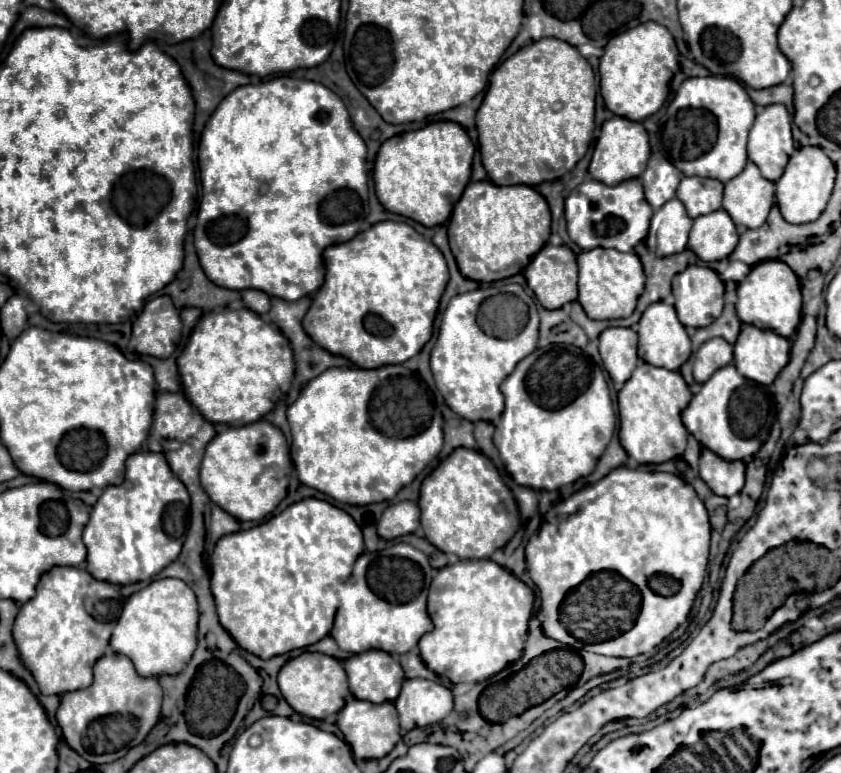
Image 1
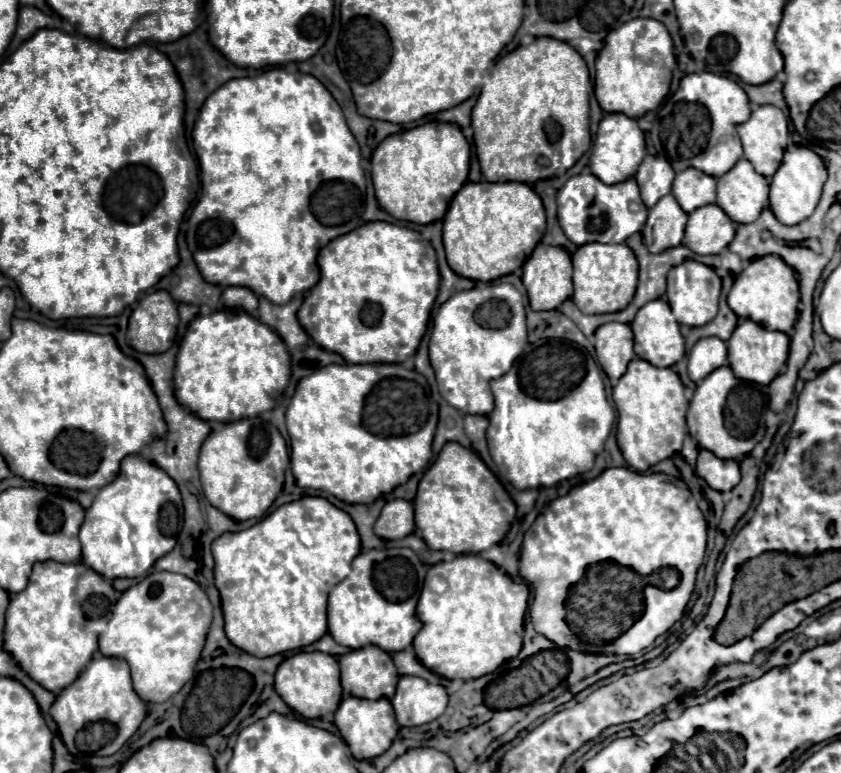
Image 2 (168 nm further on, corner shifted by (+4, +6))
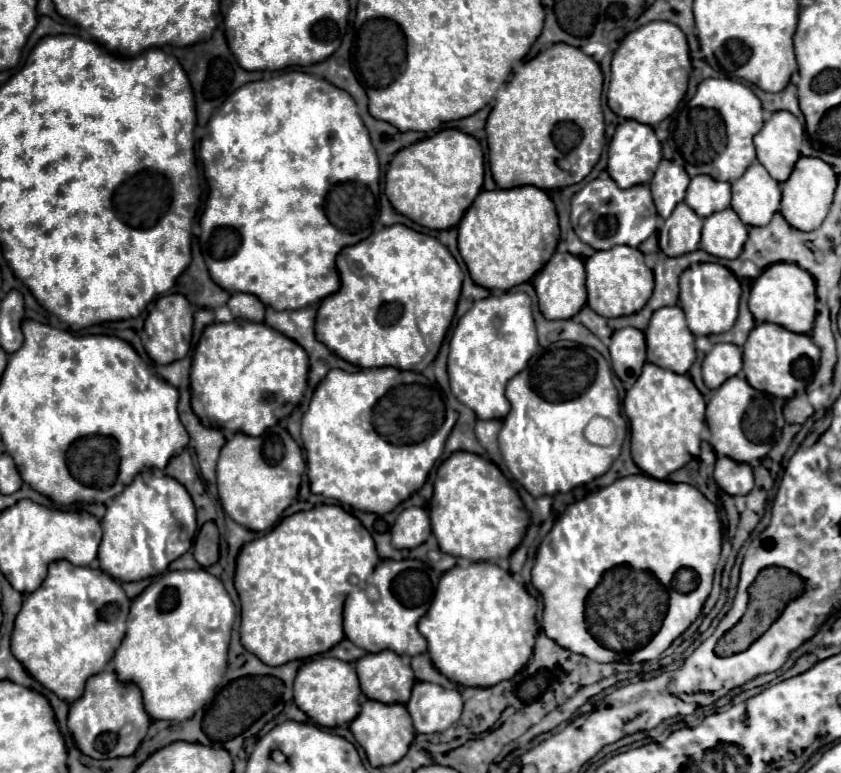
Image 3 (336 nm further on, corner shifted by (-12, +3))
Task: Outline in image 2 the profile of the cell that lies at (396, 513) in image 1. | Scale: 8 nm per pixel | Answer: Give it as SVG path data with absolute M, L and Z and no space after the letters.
M390 499L380 511L374 533L382 539L402 539L414 531L414 507L406 499Z

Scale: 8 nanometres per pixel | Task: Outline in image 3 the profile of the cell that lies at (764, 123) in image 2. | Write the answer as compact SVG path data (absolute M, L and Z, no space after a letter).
M774 112L754 136L758 162L776 182L784 182L800 158L800 144L805 139L804 124L794 114Z

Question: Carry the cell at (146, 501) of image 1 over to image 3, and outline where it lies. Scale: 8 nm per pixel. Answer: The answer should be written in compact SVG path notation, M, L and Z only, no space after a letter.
M144 470L112 500L102 518L102 530L104 536L98 548L100 568L120 582L136 582L162 574L170 562L192 548L196 536L196 510L190 494L180 482L156 474L154 470Z

